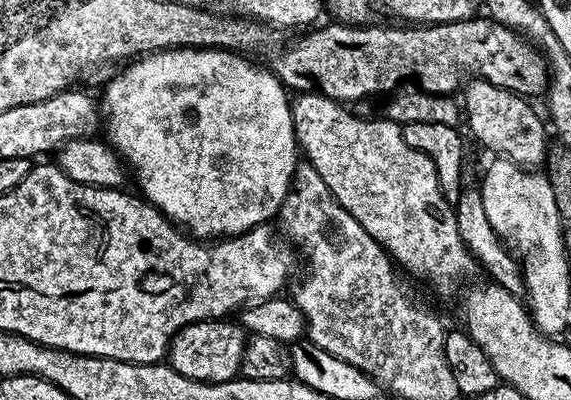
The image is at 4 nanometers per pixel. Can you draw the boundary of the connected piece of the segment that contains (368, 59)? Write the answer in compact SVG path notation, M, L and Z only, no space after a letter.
M489 16L439 26L422 24L417 28L402 28L406 30L385 30L375 24L333 25L311 29L306 32L311 34L296 39L283 54L268 62L283 86L294 92L310 92L316 87L317 93L339 104L351 104L357 98L370 98L373 94L385 95L403 84L413 84L429 94L450 96L467 76L482 78L523 96L541 90L543 93L548 86L548 63L541 49Z

